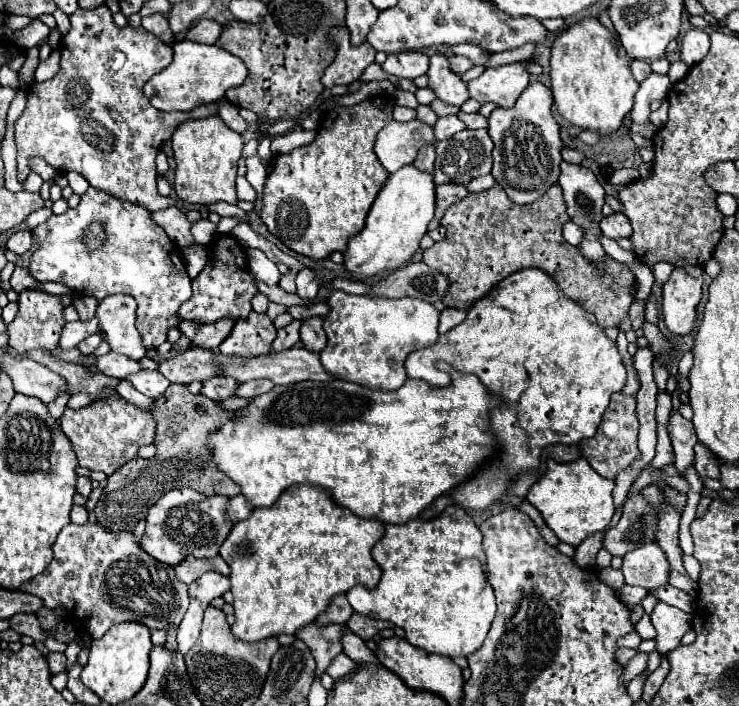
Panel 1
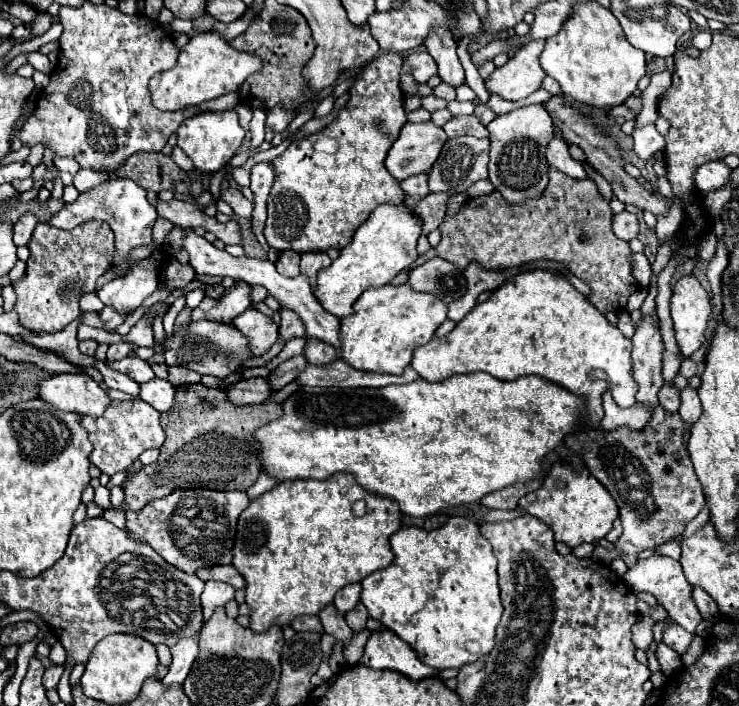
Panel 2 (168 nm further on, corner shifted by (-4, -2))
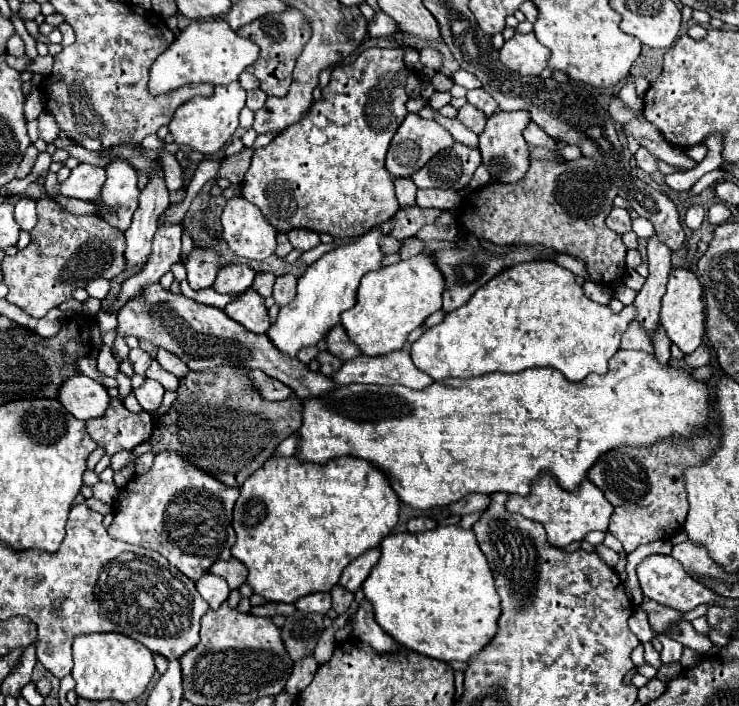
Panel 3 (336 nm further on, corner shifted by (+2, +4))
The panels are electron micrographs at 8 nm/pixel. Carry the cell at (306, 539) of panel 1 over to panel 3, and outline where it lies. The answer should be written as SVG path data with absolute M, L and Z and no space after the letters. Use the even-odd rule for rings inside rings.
M271 457L241 487L233 511L237 541L231 555L247 569L247 585L267 603L295 603L299 597L331 591L341 571L365 551L381 545L399 519L399 497L393 493L385 475L371 463L355 457L339 457L327 465L297 463L293 457Z

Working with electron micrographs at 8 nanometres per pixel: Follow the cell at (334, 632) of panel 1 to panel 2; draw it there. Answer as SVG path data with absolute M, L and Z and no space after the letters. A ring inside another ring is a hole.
M301 615L301 617L295 617L295 621L291 621L291 627L293 627L295 631L319 631L319 633L323 633L321 623L317 621L315 615Z

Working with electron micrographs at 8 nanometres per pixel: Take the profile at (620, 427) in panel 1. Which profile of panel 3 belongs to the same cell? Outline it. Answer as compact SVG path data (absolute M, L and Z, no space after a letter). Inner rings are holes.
M701 431L693 433L693 437L659 441L657 445L651 445L647 449L621 445L597 459L597 465L589 469L587 477L613 503L615 511L611 515L609 531L623 543L623 549L627 553L635 551L643 543L671 539L683 527L689 509L683 471L685 467L699 463L699 459L707 459L717 445L717 435Z

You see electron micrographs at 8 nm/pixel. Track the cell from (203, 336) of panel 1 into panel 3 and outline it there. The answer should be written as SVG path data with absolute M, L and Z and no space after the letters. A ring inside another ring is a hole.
M241 263L225 265L219 271L219 275L217 275L215 283L213 283L213 289L217 293L241 295L253 285L253 279L255 279L255 271L249 265L241 265Z

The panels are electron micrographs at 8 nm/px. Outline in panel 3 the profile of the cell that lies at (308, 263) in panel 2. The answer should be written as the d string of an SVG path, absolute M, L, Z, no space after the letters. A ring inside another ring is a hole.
M293 229L293 231L289 231L289 241L291 241L291 245L295 247L295 249L299 249L299 251L309 251L309 249L313 249L317 243L321 243L319 241L319 233L313 233L313 231L309 231L309 229Z

